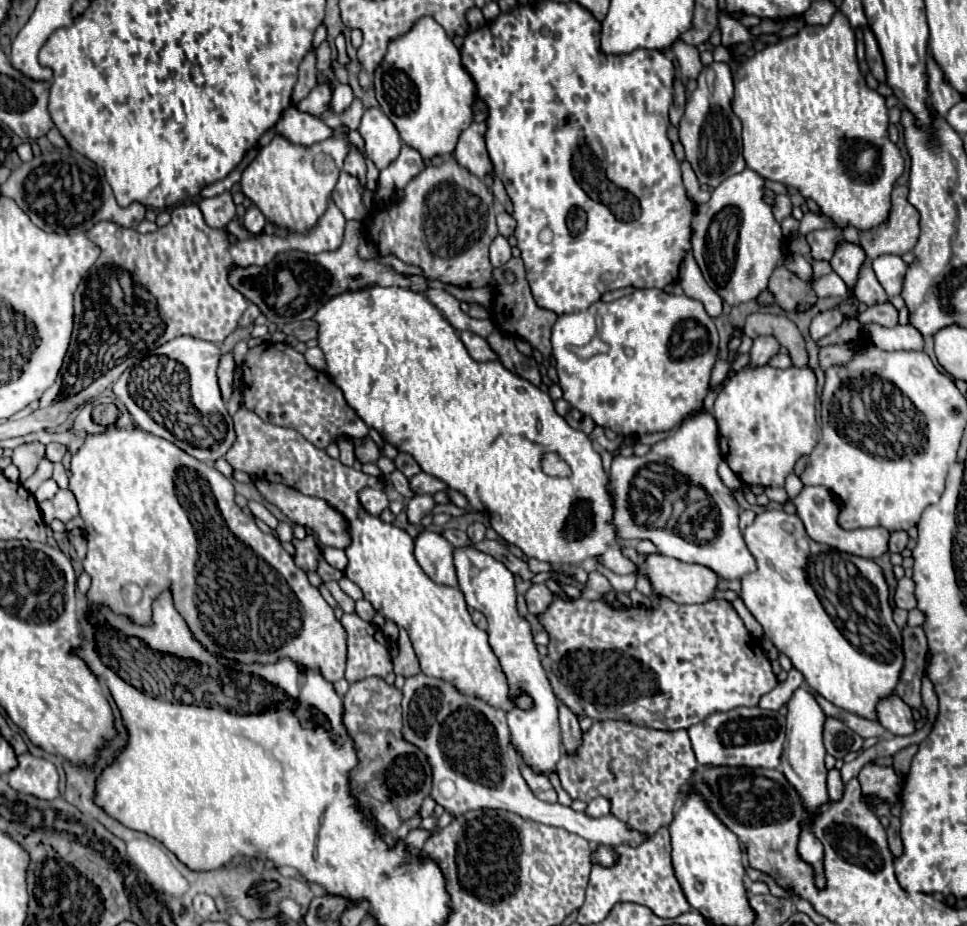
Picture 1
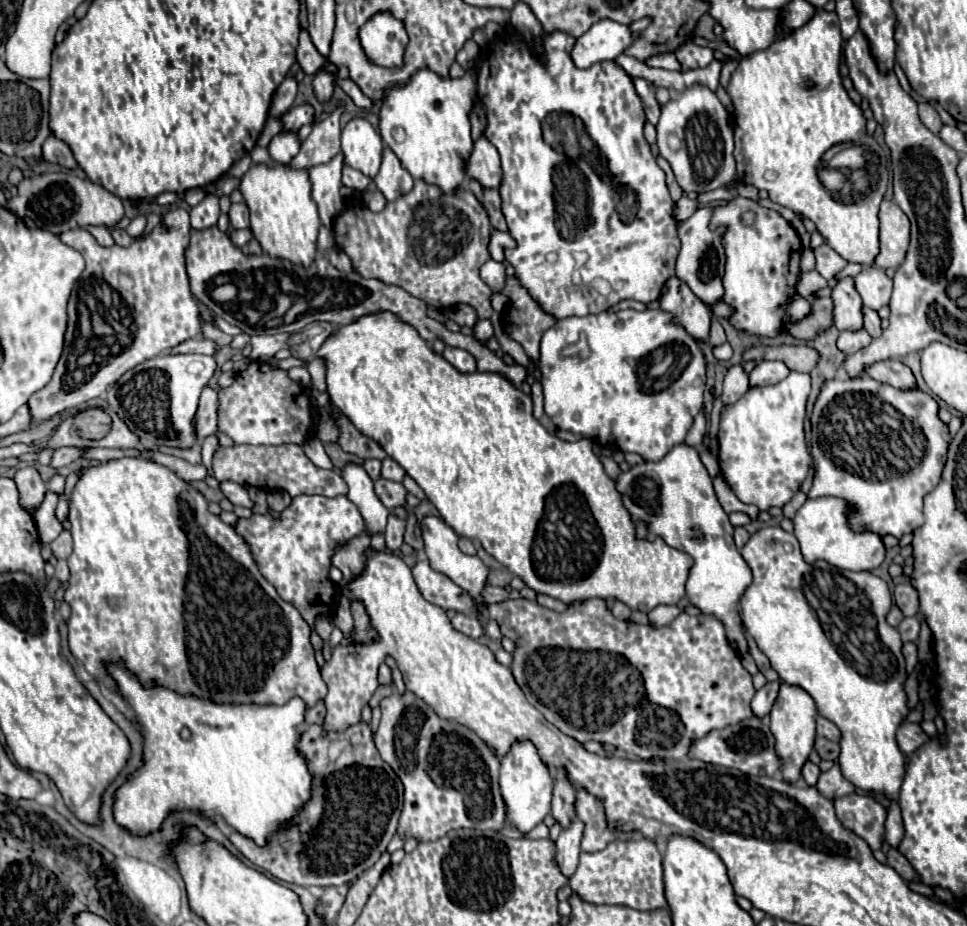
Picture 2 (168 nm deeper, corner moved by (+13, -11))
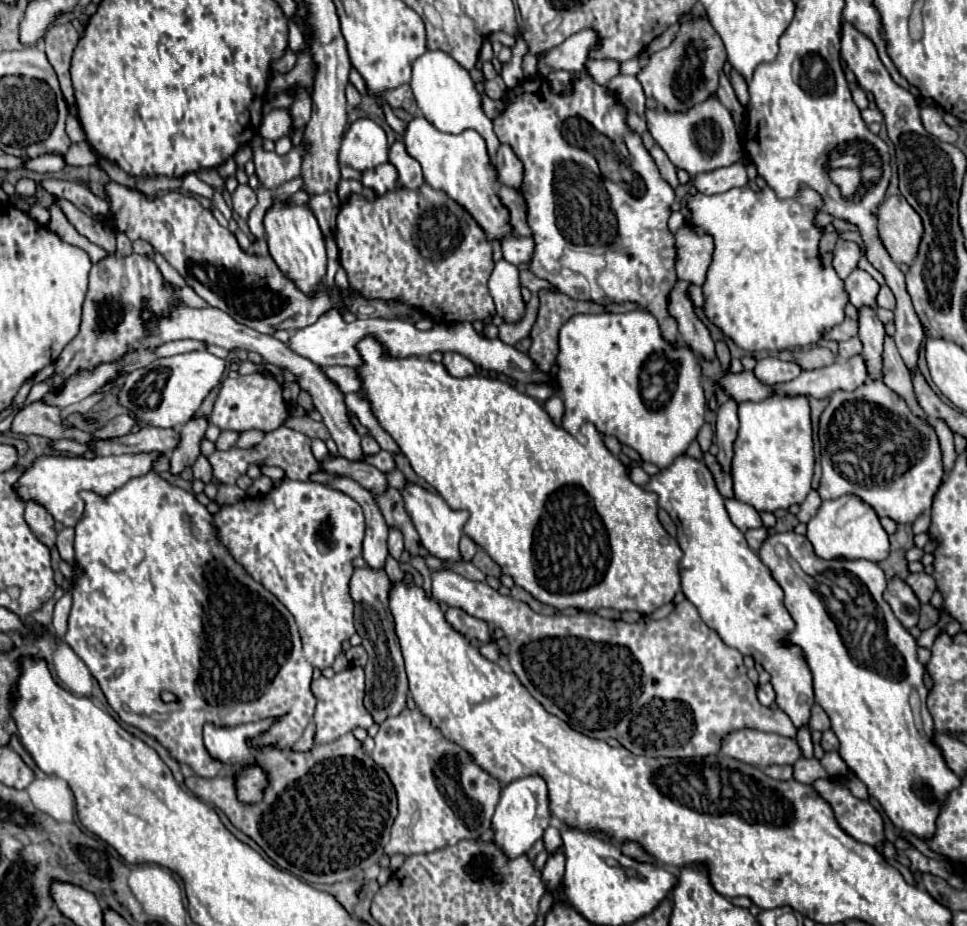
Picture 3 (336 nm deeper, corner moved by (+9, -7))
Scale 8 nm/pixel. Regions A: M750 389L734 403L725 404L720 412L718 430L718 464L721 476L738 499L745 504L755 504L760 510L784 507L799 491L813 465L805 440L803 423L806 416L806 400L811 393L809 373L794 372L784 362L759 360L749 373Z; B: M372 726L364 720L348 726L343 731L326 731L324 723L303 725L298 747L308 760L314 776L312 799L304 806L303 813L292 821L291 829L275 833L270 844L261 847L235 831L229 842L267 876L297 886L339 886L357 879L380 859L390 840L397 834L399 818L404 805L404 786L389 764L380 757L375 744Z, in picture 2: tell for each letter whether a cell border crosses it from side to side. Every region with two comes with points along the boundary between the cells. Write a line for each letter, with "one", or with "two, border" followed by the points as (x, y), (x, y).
A: two, border (791, 371), (776, 383), (754, 385), (751, 387)
B: one

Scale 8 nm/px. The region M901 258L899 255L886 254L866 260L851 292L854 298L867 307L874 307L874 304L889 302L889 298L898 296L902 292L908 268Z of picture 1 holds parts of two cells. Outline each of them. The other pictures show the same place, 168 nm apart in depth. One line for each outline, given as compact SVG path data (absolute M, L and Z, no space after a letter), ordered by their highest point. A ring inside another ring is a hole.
M886 254L870 260L877 281L890 298L902 292L908 266L901 258L899 255Z
M866 260L866 263L862 264L860 272L858 272L857 284L854 284L854 291L851 293L858 302L861 301L867 307L889 302L890 298L877 281L870 260Z

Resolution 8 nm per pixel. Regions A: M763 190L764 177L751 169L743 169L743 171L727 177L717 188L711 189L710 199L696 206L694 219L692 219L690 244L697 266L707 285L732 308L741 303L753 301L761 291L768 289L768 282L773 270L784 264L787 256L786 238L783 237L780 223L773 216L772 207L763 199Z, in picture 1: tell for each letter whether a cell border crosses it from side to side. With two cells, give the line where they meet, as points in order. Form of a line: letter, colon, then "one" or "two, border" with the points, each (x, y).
A: one

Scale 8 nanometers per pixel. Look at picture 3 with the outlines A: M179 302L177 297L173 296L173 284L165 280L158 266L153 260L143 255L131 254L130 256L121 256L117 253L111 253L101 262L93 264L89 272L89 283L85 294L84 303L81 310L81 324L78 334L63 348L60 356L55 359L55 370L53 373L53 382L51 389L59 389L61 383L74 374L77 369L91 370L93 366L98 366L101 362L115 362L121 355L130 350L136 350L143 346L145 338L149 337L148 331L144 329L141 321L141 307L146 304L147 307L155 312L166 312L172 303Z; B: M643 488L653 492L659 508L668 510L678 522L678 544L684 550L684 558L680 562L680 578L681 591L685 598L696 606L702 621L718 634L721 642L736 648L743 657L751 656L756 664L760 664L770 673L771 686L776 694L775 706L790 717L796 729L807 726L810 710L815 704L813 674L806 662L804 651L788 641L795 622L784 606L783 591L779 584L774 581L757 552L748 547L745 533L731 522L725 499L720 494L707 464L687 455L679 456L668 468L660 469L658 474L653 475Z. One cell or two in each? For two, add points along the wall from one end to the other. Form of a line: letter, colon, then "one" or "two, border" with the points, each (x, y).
A: one
B: one

